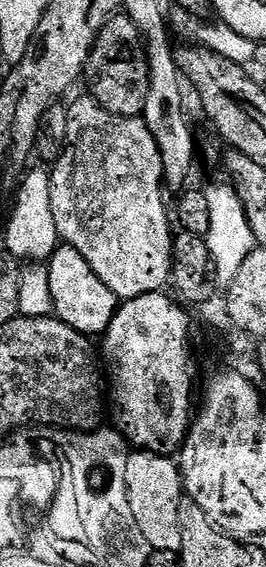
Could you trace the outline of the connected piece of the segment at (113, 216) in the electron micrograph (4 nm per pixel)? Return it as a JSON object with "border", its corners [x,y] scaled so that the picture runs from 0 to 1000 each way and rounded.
{"border":[[[316,166],[256,190],[256,235],[241,247],[241,270],[211,298],[188,303],[195,369],[226,397],[229,425],[338,462],[368,490],[429,511],[440,531],[515,529],[568,515],[617,515],[647,485],[654,395],[639,386],[639,360],[632,367],[617,354],[609,272],[553,215],[519,205],[414,201],[414,194],[387,190],[342,168]]]}

